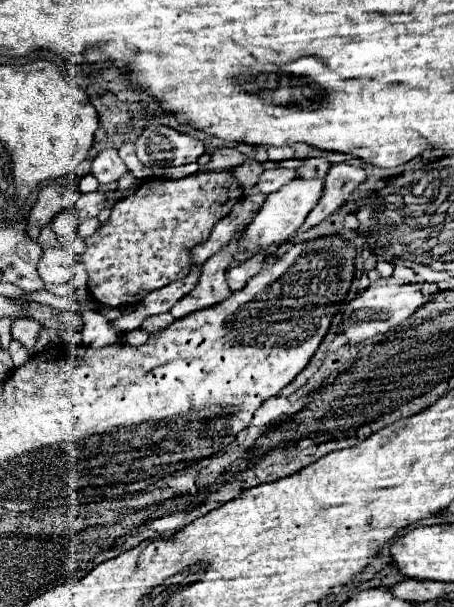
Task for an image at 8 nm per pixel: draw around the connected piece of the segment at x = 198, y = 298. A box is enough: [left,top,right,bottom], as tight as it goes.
[169,235,239,319]

